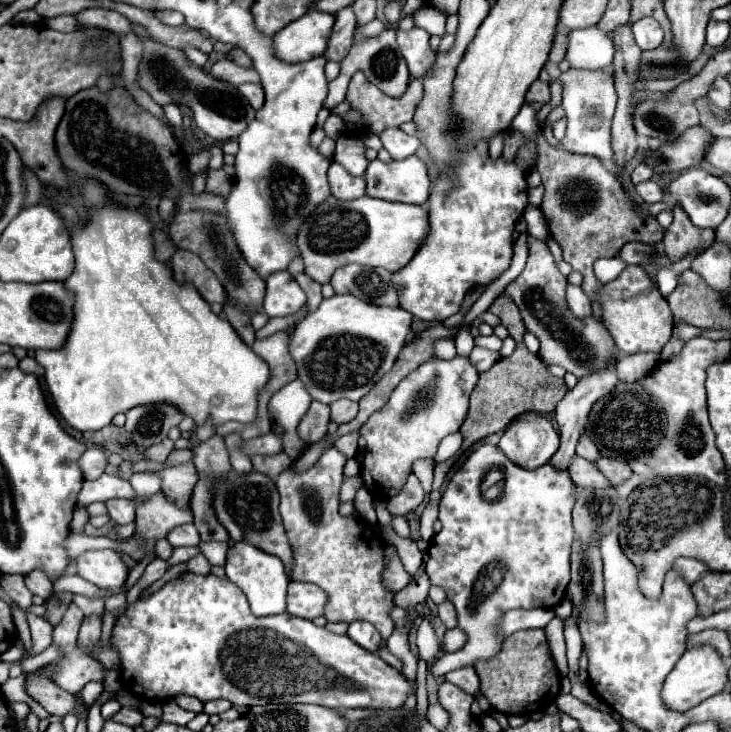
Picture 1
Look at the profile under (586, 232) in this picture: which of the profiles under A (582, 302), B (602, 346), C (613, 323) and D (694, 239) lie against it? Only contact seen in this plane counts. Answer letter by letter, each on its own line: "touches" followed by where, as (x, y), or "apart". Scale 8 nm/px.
A: touches (588, 298)
B: touches (595, 319)
C: touches (599, 304)
D: touches (662, 237)

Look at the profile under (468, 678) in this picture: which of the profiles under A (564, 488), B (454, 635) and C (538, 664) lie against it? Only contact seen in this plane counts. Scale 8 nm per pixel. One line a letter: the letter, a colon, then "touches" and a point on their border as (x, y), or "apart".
A: touches (459, 668)
B: apart
C: touches (479, 678)

